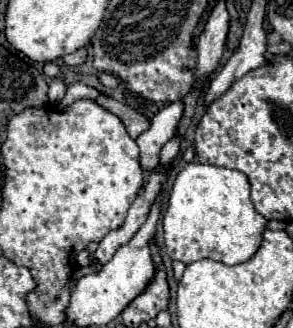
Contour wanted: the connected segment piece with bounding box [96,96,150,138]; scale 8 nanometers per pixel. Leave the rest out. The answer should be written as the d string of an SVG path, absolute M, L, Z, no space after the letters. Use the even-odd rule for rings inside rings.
M106 96L98 98L96 102L98 102L100 106L104 106L106 110L114 112L114 114L124 122L124 126L126 126L126 130L128 130L130 138L138 138L142 132L146 132L146 130L148 130L150 118L148 118L148 116L144 116L138 108L132 108L132 106L128 106L128 104L116 102L114 98L106 98Z

